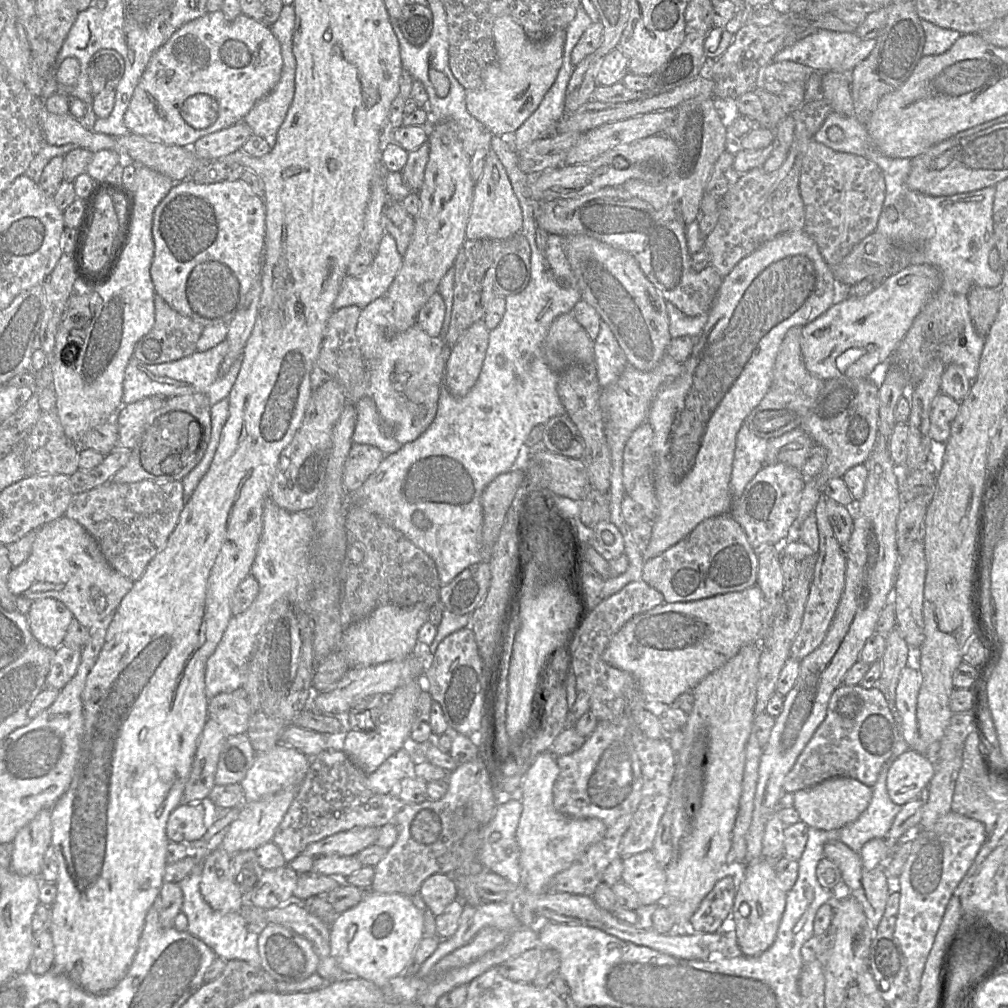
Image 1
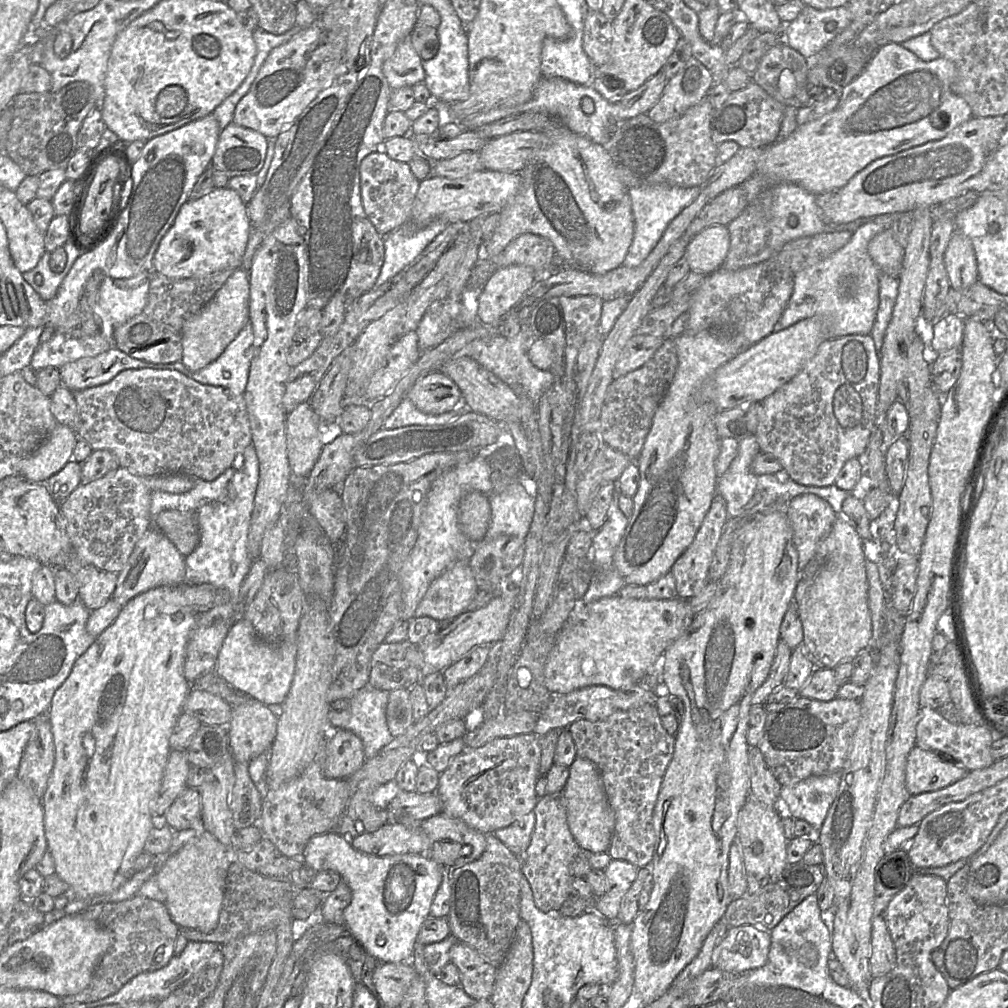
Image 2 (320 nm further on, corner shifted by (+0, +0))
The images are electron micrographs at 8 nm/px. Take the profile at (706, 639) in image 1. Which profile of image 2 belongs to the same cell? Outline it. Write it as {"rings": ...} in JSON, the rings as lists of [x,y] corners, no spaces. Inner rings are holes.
{"rings":[[[615,594],[587,604],[578,601],[557,633],[556,643],[545,663],[545,685],[552,694],[564,695],[592,685],[604,685],[618,691],[640,683],[651,671],[657,671],[666,649],[689,629],[695,615],[689,599],[679,597],[638,599]]]}

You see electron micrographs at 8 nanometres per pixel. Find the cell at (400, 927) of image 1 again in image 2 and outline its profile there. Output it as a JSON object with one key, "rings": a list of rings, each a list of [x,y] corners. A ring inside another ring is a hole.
{"rings":[[[332,830],[313,837],[302,853],[303,864],[317,872],[332,870],[338,873],[351,889],[351,902],[343,912],[344,925],[366,953],[379,963],[410,962],[414,952],[417,934],[423,922],[430,916],[430,907],[441,884],[443,869],[429,856],[401,854],[376,856],[353,848],[351,840]]]}

